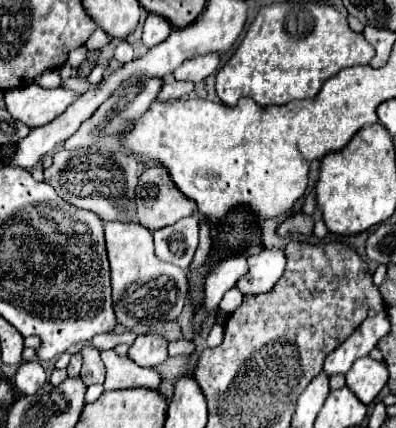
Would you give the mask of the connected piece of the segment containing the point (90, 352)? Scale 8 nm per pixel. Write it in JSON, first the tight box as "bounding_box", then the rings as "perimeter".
{"bounding_box":[80,346,104,386],"perimeter":[[[92,346],[84,348],[82,350],[83,365],[80,376],[82,376],[82,382],[86,386],[90,384],[96,384],[96,382],[104,382],[104,364],[100,358],[100,351]]]}

